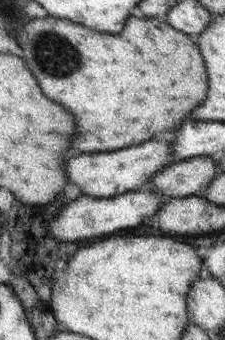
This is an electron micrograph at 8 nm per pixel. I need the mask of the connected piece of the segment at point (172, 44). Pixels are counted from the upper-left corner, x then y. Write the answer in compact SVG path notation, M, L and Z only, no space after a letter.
M131 16L121 34L103 34L87 26L65 22L61 18L37 18L17 32L17 42L25 50L25 62L35 74L43 92L63 104L77 122L73 148L79 152L105 152L147 142L157 132L177 128L191 110L207 96L207 72L197 44L167 22Z

